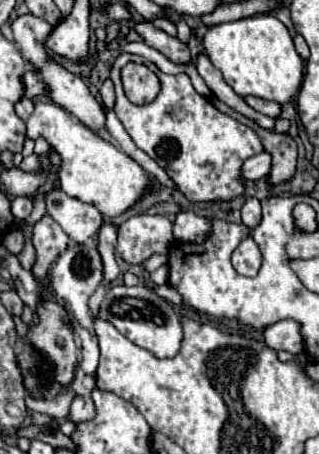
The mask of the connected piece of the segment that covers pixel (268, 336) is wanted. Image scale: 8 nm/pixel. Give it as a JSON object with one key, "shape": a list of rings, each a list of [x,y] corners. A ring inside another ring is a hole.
{"shape":[[[291,319],[269,325],[263,331],[261,341],[265,347],[271,347],[275,351],[289,351],[293,355],[299,355],[303,351],[303,339],[299,333],[299,325]]]}

